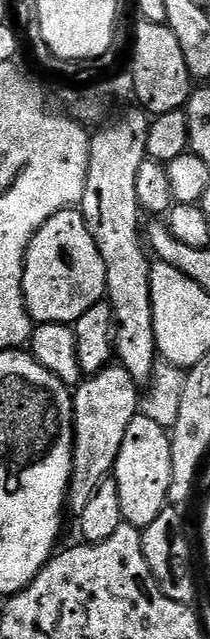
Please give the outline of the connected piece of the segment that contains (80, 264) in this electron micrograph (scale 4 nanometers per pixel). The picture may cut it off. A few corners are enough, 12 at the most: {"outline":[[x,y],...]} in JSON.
{"outline":[[80,209],[37,229],[23,296],[34,323],[76,324],[106,297]]}

